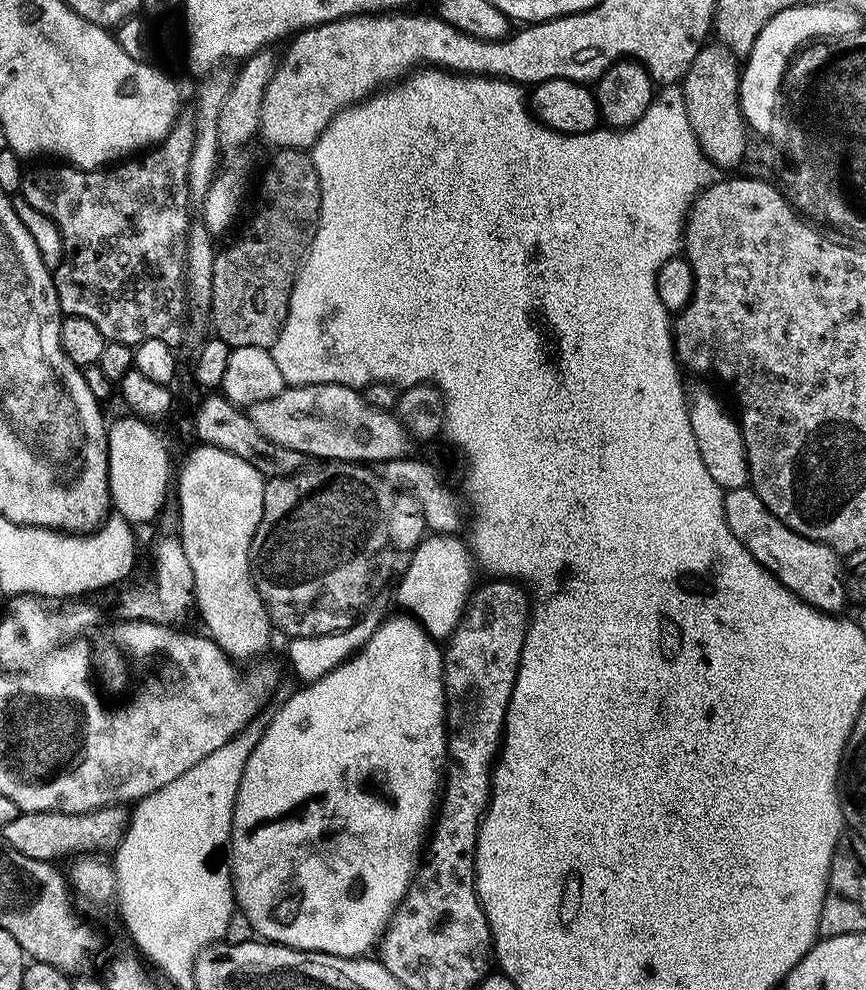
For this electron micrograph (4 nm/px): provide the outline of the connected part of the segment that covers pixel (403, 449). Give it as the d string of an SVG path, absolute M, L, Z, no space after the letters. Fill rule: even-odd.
M341 384L288 386L273 400L251 405L246 413L258 430L258 434L270 438L270 442L278 442L278 446L298 450L305 458L315 458L320 462L383 462L398 460L409 455L410 437L395 415L391 411L370 407L357 389L347 388Z

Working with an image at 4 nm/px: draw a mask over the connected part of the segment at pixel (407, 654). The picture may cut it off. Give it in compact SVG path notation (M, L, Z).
M392 614L392 615L389 615L389 616L388 616L388 617L387 617L387 618L385 618L385 619L384 619L384 620L383 620L383 621L382 621L382 622L381 622L381 624L380 624L380 625L379 625L379 626L378 626L378 628L377 628L377 629L376 629L376 630L374 630L374 634L373 634L373 636L372 636L372 637L371 637L371 638L370 638L370 639L369 639L369 640L368 640L368 641L366 641L366 643L365 643L365 644L364 644L364 645L362 645L362 646L361 646L361 648L360 648L360 649L359 649L359 650L357 650L357 652L355 652L355 653L353 653L353 655L352 655L352 656L351 656L351 657L349 657L349 659L348 659L348 660L347 660L347 661L345 661L345 663L344 663L344 664L342 664L342 665L338 665L338 667L337 667L337 668L336 668L336 669L334 669L334 670L330 670L330 672L329 672L329 673L328 673L328 674L326 674L326 675L325 675L325 676L322 676L322 677L319 677L319 678L317 678L317 679L316 679L316 680L314 680L314 681L311 681L311 682L308 682L308 683L305 683L305 684L304 684L304 685L303 685L303 687L304 687L304 689L302 689L302 690L301 690L301 692L296 692L296 693L294 693L294 694L293 694L293 696L292 696L292 697L290 697L290 698L289 698L289 700L288 700L288 701L286 701L286 702L285 702L285 704L284 704L284 705L282 705L282 706L281 706L281 708L279 708L279 707L277 707L277 708L276 708L276 709L275 709L275 716L274 716L274 718L273 718L273 720L272 720L272 721L271 721L271 722L270 722L270 724L269 724L269 725L268 725L268 727L267 727L267 728L266 728L266 730L265 730L265 733L264 733L264 734L263 734L263 736L262 736L262 740L261 740L261 741L260 741L260 742L258 742L258 746L255 746L255 747L254 747L254 750L253 750L253 753L252 753L252 754L250 754L250 756L249 756L249 761L248 761L248 762L246 762L246 766L245 766L245 772L244 772L244 773L243 773L243 774L242 774L242 778L241 778L241 785L240 785L240 786L238 786L238 792L237 792L237 798L236 798L236 804L235 804L235 805L234 805L234 807L233 807L233 814L232 814L232 830L231 830L231 832L230 832L230 834L229 834L229 836L228 836L228 843L227 843L227 845L226 845L226 867L227 867L227 869L228 869L228 873L229 873L229 875L230 875L230 876L231 876L231 882L232 882L232 894L233 894L233 898L234 898L234 900L235 900L235 907L236 907L236 908L237 908L237 909L238 909L238 912L239 912L239 915L240 915L240 914L242 914L242 915L244 915L244 916L245 916L245 918L246 918L246 919L248 919L248 924L249 924L249 926L250 926L250 927L252 927L252 928L253 928L253 930L254 930L254 931L256 931L256 932L253 932L253 933L255 933L255 935L256 935L256 936L257 936L257 937L260 937L260 938L263 938L263 939L264 939L264 940L265 940L265 941L268 941L268 942L271 942L271 943L273 943L273 944L284 944L284 945L285 945L285 946L287 946L287 947L288 947L288 948L300 948L300 949L301 949L301 950L303 950L303 952L325 952L325 953L326 953L326 954L338 954L338 955L339 955L339 956L364 956L364 955L365 955L365 954L368 954L368 953L371 953L371 952L368 952L368 951L370 951L370 950L371 950L371 948L372 948L372 951L373 951L373 949L375 949L375 948L376 948L376 947L377 947L377 944L378 944L378 941L379 941L379 939L380 939L380 937L381 937L381 936L383 936L383 935L384 935L384 929L385 929L385 928L387 928L387 926L388 926L388 922L389 922L389 920L391 920L391 918L392 918L392 916L393 916L393 915L394 915L394 913L395 913L395 912L396 912L396 908L397 908L397 906L399 906L399 904L400 904L400 903L401 903L401 902L402 902L402 898L403 898L403 897L404 897L404 895L405 895L405 894L406 894L406 890L407 890L407 889L408 889L408 887L409 887L409 886L410 886L410 885L412 885L412 877L413 877L413 876L415 876L415 875L416 875L416 869L417 869L417 867L418 867L418 861L419 861L419 860L420 860L420 859L421 859L421 856L422 856L422 849L423 849L423 848L424 848L424 847L425 847L425 844L426 844L426 837L427 837L427 836L428 836L428 835L429 835L429 832L430 832L430 825L431 825L431 824L432 824L432 823L433 823L433 820L434 820L434 813L435 813L435 812L436 812L436 811L437 811L437 808L438 808L438 797L439 797L439 796L440 796L440 795L441 795L441 792L442 792L442 777L443 777L443 776L444 776L444 775L445 775L445 772L446 772L446 761L447 761L447 758L448 758L448 726L447 726L447 723L446 723L446 721L445 721L445 719L444 719L444 654L443 654L443 651L442 651L442 648L441 648L441 645L440 645L440 644L439 644L439 643L437 643L437 641L435 641L435 640L433 640L433 639L432 639L432 635L430 635L430 633L429 633L429 632L428 632L428 631L427 631L427 630L425 630L425 629L424 629L424 626L423 626L423 624L421 624L421 623L420 623L420 621L419 621L419 620L417 620L417 619L416 619L416 617L415 617L415 616L413 616L413 615L411 615L411 614L399 614L399 615L400 615L400 616L394 616L394 614Z

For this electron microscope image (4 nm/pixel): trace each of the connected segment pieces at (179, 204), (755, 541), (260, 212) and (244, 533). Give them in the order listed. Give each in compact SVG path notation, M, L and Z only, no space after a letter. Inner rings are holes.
M184 110L177 115L166 138L139 158L117 163L107 170L71 166L29 167L24 173L19 196L26 198L38 214L46 214L46 218L54 221L62 236L64 261L54 269L52 278L60 311L64 316L77 316L86 318L86 322L94 322L105 341L135 346L150 338L158 338L167 344L180 346L184 340L184 316L188 312L184 286L190 223L188 170L195 137L196 113Z
M751 486L727 489L724 494L724 513L734 538L738 538L738 542L750 550L752 557L763 568L770 570L778 582L782 582L782 586L822 612L843 613L840 611L844 608L844 599L847 601L850 593L841 553L835 552L829 544L819 544L790 530L790 526L770 514L760 495Z
M282 148L271 153L272 161L264 168L264 173L260 176L260 185L256 188L256 201L252 204L252 213L248 216L248 221L244 224L244 229L240 232L237 240L232 240L223 249L217 251L214 258L214 270L212 271L212 311L210 321L215 339L226 342L231 349L242 346L258 346L259 348L271 349L280 337L282 326L288 317L288 303L292 297L292 288L296 285L296 277L300 275L300 269L304 263L305 256L308 255L308 248L312 244L312 239L316 233L316 223L320 221L320 183L318 174L314 170L314 162L311 155L302 148Z
M196 446L196 449L193 450L192 453L188 456L188 461L185 462L184 465L179 465L178 468L178 479L174 484L174 500L176 496L176 500L180 503L180 531L178 531L178 537L182 542L182 550L186 550L186 558L190 558L190 570L194 570L194 606L195 609L199 612L202 619L204 619L204 624L206 627L207 635L211 636L212 640L219 646L222 651L229 656L233 661L241 662L240 660L248 660L251 661L253 658L251 656L256 656L260 651L263 650L264 647L268 644L268 639L271 638L272 632L274 633L274 625L272 619L268 617L268 611L266 610L266 606L262 602L262 598L258 594L258 590L254 586L254 582L252 581L252 563L250 562L250 546L252 545L252 539L254 538L254 534L258 530L258 522L262 522L262 506L264 505L264 485L266 483L266 478L262 473L258 470L254 470L254 466L250 466L250 462L242 462L242 458L238 458L238 454L230 454L226 450L218 450L217 448L209 448L207 446Z

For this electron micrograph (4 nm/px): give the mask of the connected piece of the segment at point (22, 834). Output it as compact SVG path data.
M124 806L99 808L82 814L21 812L14 822L2 829L2 840L26 858L49 862L59 861L59 856L76 858L81 854L108 854L119 846L128 826L129 815L129 809Z

